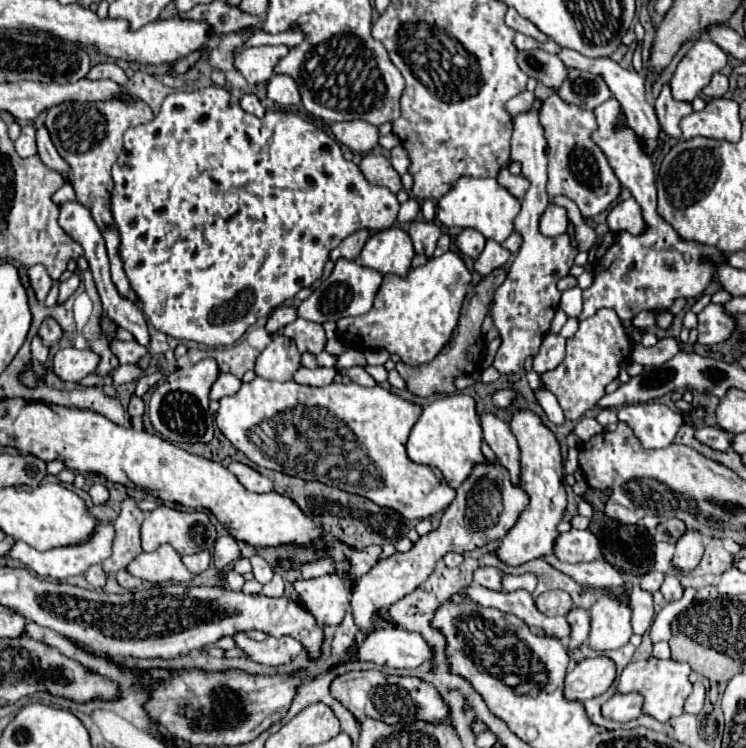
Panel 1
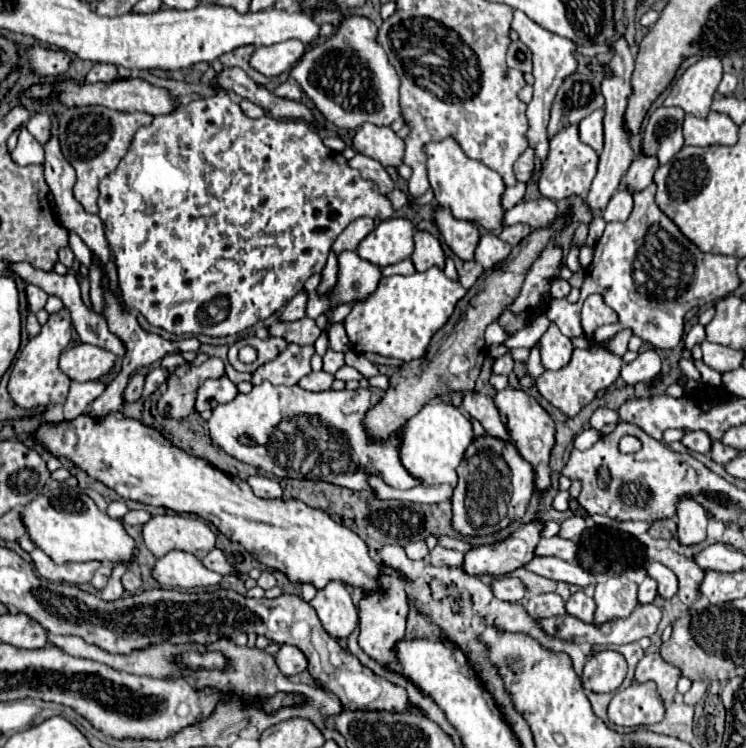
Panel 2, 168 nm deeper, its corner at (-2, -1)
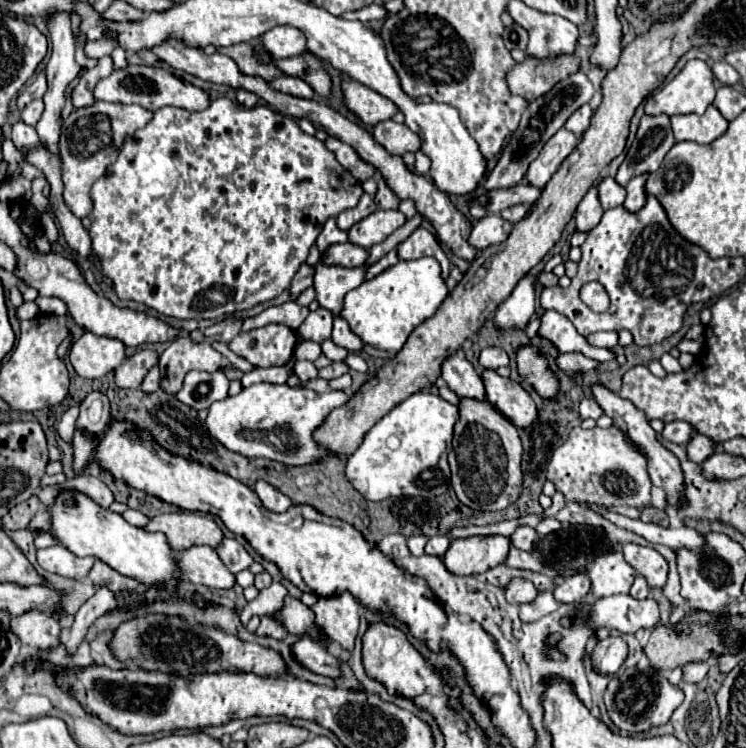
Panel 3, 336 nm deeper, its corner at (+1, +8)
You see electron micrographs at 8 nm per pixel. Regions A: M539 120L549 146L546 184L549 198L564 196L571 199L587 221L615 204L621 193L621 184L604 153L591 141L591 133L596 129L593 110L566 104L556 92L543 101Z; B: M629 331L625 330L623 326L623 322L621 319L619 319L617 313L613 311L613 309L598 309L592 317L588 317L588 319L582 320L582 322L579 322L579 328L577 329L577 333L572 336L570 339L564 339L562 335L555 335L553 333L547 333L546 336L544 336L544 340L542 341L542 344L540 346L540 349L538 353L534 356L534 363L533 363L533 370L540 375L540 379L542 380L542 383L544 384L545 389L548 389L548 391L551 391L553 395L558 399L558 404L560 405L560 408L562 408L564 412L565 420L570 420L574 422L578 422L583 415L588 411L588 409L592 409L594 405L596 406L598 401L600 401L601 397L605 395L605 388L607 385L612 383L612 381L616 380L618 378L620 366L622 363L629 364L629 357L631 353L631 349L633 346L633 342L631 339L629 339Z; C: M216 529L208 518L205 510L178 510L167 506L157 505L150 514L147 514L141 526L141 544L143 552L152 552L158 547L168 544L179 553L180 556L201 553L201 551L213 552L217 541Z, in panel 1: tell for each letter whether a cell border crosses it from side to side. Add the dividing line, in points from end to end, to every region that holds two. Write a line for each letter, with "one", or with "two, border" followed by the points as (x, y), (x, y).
A: one
B: two, border (567, 340), (565, 342), (565, 355), (561, 361), (554, 368), (545, 370), (540, 375)
C: one

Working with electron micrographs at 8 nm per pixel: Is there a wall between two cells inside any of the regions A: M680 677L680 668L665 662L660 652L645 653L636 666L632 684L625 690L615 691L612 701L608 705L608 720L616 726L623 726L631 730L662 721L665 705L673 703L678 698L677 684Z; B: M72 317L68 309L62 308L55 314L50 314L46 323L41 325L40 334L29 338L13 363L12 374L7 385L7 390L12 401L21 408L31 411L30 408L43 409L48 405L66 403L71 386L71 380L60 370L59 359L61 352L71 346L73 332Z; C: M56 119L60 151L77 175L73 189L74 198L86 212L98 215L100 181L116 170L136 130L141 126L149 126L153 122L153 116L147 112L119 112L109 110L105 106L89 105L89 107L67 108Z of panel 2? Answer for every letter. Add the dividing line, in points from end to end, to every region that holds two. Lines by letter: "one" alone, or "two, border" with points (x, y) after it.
A: two, border (633, 681), (639, 683), (653, 681), (660, 699), (665, 704)
B: one
C: one

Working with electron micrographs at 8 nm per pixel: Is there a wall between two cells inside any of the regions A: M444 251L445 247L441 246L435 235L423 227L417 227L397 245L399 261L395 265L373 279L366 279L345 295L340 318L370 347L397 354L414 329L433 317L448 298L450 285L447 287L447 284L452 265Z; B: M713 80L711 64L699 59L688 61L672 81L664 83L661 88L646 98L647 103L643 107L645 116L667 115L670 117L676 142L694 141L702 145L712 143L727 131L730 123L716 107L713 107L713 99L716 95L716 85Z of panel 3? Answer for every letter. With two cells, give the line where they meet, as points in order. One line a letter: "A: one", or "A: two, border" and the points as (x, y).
A: two, border (399, 260), (430, 255), (438, 263), (440, 274), (447, 281)
B: two, border (712, 104), (700, 114), (690, 112), (687, 114), (673, 114), (670, 117)

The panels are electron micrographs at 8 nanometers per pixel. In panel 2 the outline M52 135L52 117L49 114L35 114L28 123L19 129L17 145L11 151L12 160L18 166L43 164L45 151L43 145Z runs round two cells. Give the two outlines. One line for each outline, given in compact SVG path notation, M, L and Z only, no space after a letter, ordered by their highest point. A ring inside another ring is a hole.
M35 114L29 118L25 128L29 130L30 134L36 138L40 144L44 145L48 142L52 135L52 117L49 114Z
M25 124L19 129L17 145L10 153L14 163L22 167L43 164L45 161L43 145L30 134Z

